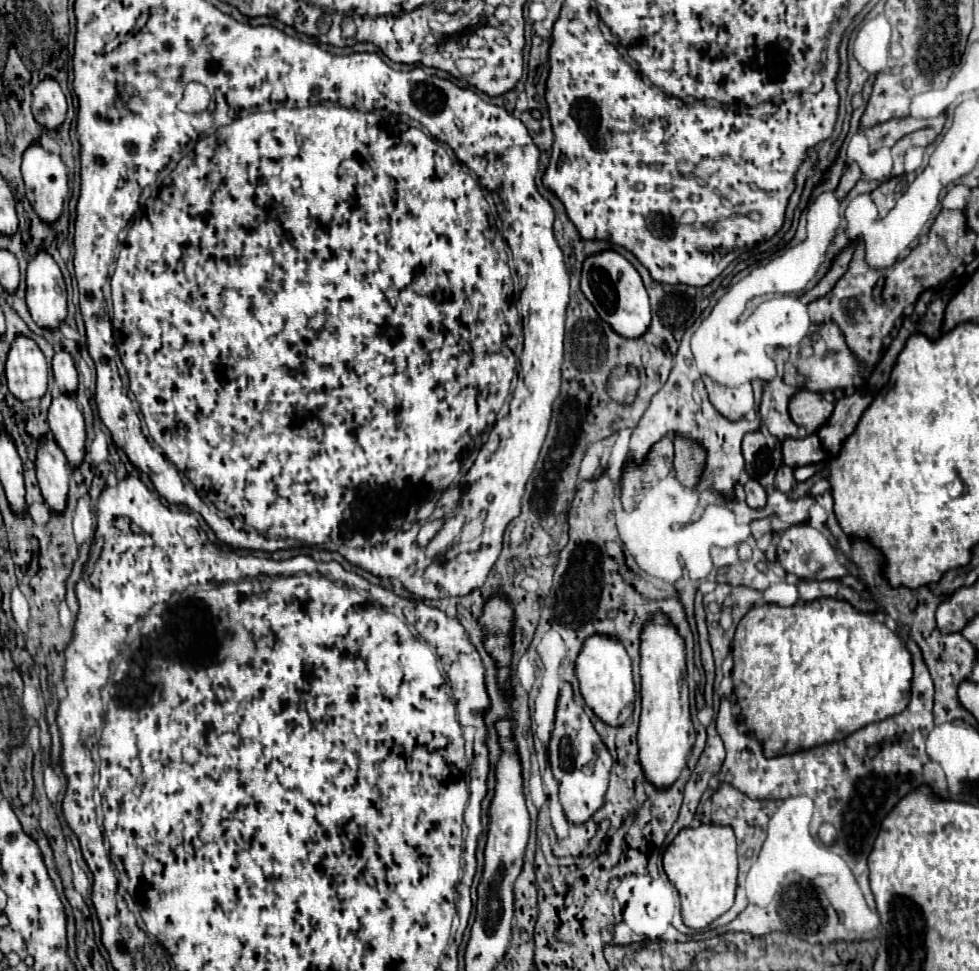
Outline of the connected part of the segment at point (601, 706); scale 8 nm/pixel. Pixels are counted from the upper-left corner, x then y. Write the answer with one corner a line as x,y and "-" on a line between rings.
592,635
592,639
586,639
576,661
576,677
580,681
580,691
586,705
596,717
610,727
620,727
626,723
634,711
636,687
632,681
630,657
618,639
608,639
604,635

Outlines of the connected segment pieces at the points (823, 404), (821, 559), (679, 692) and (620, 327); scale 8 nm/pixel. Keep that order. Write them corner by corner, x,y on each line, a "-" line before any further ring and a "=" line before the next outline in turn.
802,389
790,401
792,421
798,427
804,427
808,435
816,433
826,423
828,415
832,415
832,409
834,409
834,403
826,401
820,393
812,393
806,389
=
800,523
800,525
792,525
786,531
780,533
778,545
776,545
776,555
780,565
786,569
786,573
794,573
800,579
838,579
844,577
848,571
846,567
842,567
836,559
836,549
832,547
832,543
814,527
=
648,623
644,627
644,643
640,645
640,675
642,675
642,715
640,715
640,727
638,727
638,747
640,747
640,765
644,771
646,781
650,781
656,789
668,789
684,771
688,753
692,751
696,733
690,719
690,703
688,703
688,683
684,679
686,675
686,663
684,663
684,641
680,639
676,627
672,623
=
602,251
602,253
596,253
596,255
592,255
592,257
588,257
584,261
584,267
582,267
582,293
594,305
596,313
600,315
600,319
606,319
608,325
618,335
622,335
626,339
638,339
650,327
650,303
648,303
648,293
644,289
644,283
640,279
638,271
620,253
616,253
616,251

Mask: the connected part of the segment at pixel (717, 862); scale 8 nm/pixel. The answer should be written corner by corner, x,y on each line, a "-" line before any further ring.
698,825
682,829
664,851
664,871
680,893
684,923
692,929
708,927
734,903
738,859
732,827

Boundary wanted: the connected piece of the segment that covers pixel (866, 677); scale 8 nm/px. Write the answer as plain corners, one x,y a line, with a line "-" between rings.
830,597
828,599
816,599
812,603
792,605
792,607
780,607
780,605
752,607
752,611
748,611
748,615
736,627
736,635
734,635
734,641
732,641
732,659
734,659
732,681
734,681
736,703
740,707
740,715
746,723
746,727
760,741
764,757
778,757
778,755
796,753
796,751
812,749
812,747
818,747
818,745
826,745
826,743
832,743
832,741
842,741
846,735
866,727
868,723
882,721
890,715
896,715
896,713
904,711
906,703
900,703
900,697
910,695
912,661
910,661
910,655
908,655
906,647
900,645
900,637
894,631
890,631
884,623
874,621
868,613
860,613
860,611
852,609
850,603
830,599

